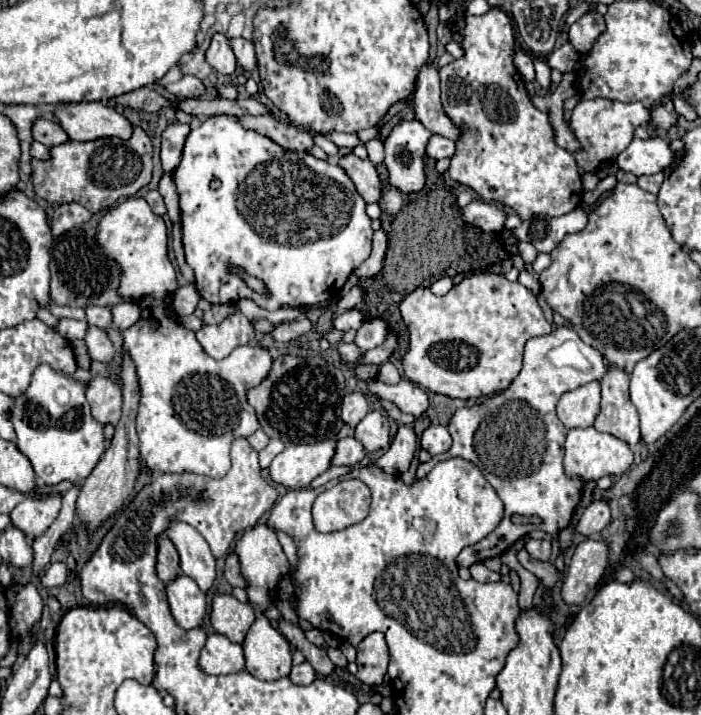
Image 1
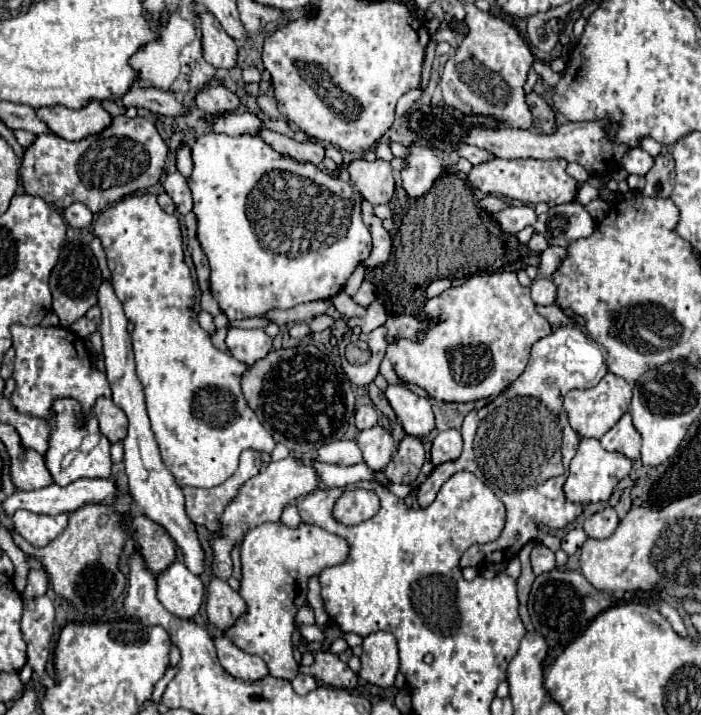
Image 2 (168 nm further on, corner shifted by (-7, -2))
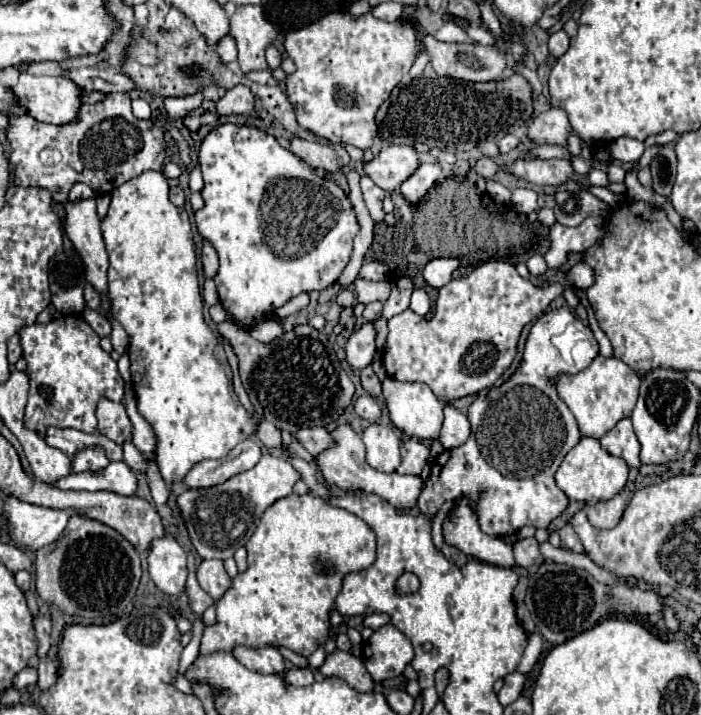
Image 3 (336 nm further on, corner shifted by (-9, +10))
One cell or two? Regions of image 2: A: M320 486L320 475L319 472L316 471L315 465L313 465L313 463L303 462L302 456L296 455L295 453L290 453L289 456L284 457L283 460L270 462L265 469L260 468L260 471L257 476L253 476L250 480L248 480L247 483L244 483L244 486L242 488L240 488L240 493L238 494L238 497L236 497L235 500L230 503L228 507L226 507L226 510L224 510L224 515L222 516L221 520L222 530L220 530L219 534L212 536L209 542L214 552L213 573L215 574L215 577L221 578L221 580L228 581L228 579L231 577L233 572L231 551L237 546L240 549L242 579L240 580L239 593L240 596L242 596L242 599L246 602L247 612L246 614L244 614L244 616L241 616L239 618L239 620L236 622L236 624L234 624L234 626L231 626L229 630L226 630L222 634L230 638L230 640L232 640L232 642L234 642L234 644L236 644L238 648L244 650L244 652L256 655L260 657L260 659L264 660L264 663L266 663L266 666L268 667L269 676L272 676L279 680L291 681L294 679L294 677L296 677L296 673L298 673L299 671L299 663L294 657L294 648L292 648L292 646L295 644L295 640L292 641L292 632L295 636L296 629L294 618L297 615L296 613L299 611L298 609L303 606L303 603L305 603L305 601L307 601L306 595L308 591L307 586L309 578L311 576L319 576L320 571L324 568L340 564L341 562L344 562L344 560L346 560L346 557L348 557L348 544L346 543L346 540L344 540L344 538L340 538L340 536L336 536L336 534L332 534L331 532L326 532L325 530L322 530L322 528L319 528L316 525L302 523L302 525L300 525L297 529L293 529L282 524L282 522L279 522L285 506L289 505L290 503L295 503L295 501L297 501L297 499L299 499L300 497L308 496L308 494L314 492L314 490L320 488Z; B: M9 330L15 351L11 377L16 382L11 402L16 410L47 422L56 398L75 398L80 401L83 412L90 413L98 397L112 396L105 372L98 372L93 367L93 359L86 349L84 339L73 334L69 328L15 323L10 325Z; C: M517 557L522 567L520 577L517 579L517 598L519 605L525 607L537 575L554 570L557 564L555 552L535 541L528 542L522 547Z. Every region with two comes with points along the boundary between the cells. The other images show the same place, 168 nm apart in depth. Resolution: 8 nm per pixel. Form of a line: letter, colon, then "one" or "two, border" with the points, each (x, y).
A: two, border (278, 522), (265, 521), (255, 525), (244, 535), (238, 545)
B: one
C: two, border (536, 543), (529, 554), (529, 561), (536, 575)

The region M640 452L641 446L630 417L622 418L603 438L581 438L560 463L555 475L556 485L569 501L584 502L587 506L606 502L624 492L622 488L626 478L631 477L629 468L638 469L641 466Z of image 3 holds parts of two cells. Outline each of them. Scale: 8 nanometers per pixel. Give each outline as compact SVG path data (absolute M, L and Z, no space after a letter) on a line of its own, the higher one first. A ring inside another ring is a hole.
M630 417L622 418L618 424L599 439L600 446L611 456L624 460L631 469L641 466L641 446L635 436Z
M582 437L560 463L555 481L569 501L584 502L587 506L594 506L624 492L622 488L624 488L628 476L631 477L631 474L624 460L608 454L600 446L599 439Z

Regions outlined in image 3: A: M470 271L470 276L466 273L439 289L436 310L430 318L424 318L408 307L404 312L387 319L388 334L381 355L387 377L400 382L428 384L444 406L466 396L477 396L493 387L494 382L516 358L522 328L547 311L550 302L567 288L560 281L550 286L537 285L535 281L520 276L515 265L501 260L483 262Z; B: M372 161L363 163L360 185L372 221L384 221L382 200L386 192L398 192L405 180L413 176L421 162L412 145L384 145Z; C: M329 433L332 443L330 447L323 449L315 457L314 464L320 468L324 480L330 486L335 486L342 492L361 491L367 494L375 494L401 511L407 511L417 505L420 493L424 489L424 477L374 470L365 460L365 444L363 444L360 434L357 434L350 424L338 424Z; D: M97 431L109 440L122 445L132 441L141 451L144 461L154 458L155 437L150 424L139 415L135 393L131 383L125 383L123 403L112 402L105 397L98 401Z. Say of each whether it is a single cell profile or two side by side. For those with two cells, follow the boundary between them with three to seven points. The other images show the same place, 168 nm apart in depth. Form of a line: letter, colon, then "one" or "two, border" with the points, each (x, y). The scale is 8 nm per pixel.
A: one
B: two, border (364, 175), (367, 175), (386, 191)
C: one
D: two, border (123, 403), (132, 427), (131, 440)

